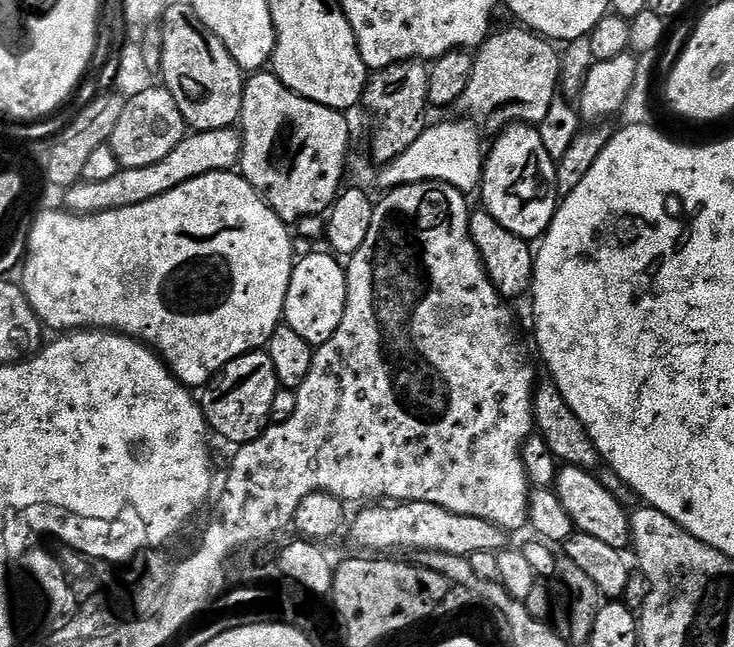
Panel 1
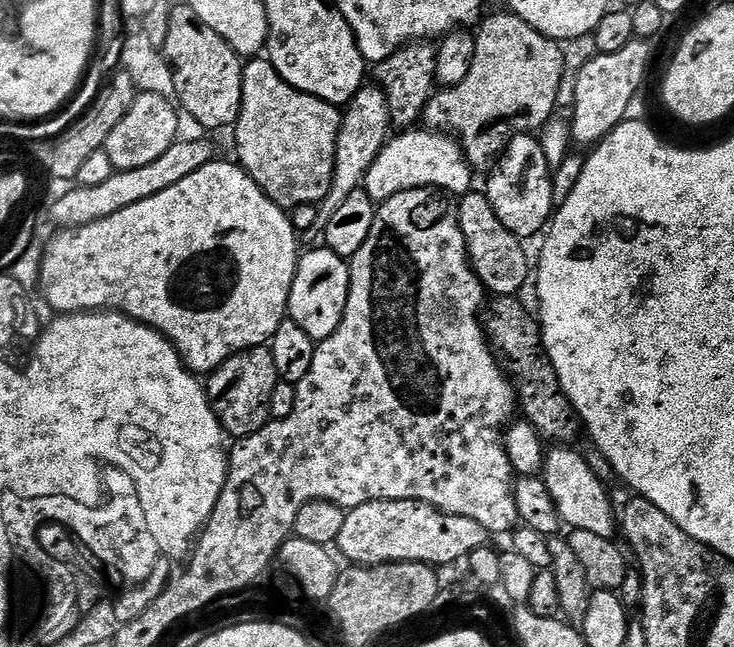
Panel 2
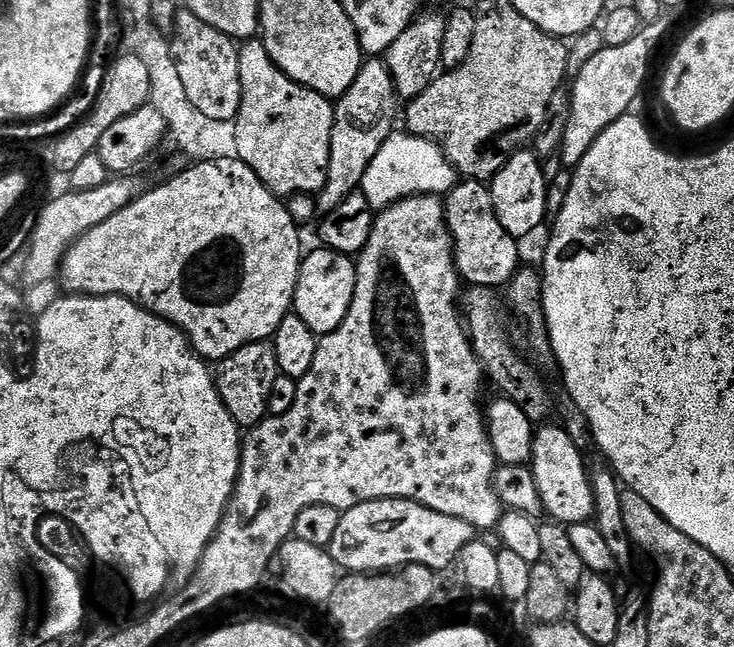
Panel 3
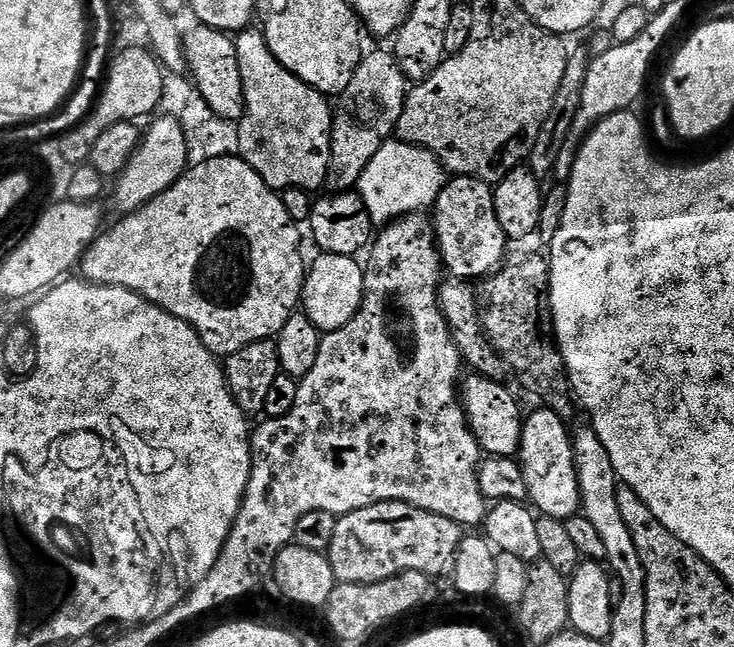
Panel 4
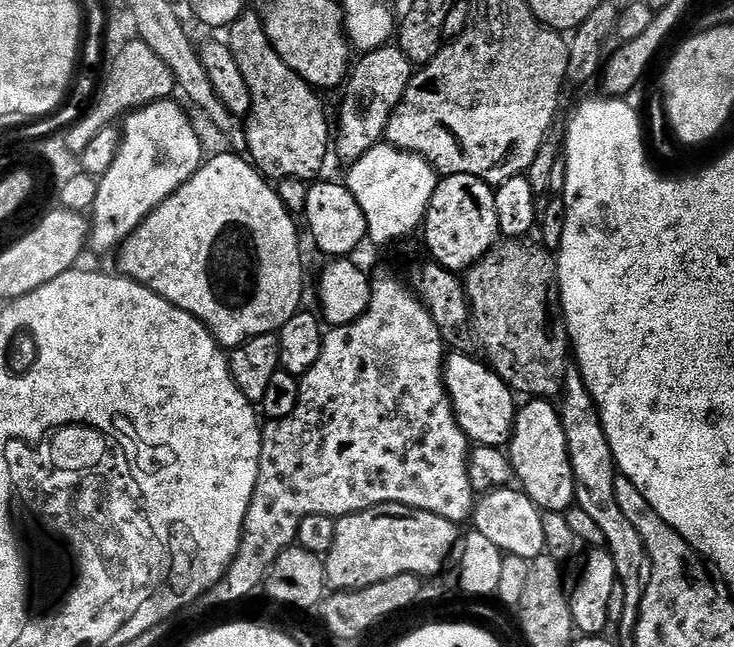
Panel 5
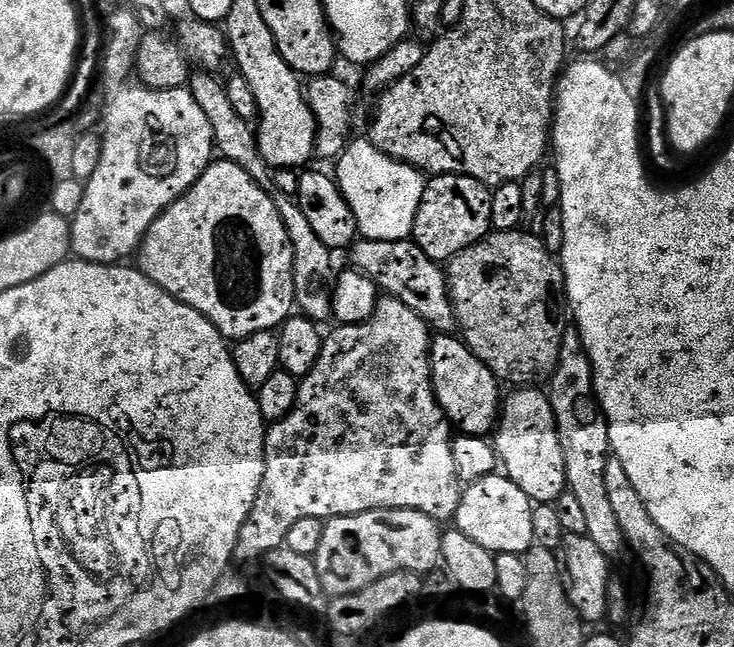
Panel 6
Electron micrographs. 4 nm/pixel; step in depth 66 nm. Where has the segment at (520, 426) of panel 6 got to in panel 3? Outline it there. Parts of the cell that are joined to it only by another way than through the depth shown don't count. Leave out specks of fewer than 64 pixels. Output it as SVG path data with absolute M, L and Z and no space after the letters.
M540 426L535 429L532 438L532 458L530 467L532 477L538 486L545 513L555 523L571 526L589 523L595 517L594 494L589 465L584 465L585 453L570 438L562 426L548 428Z

